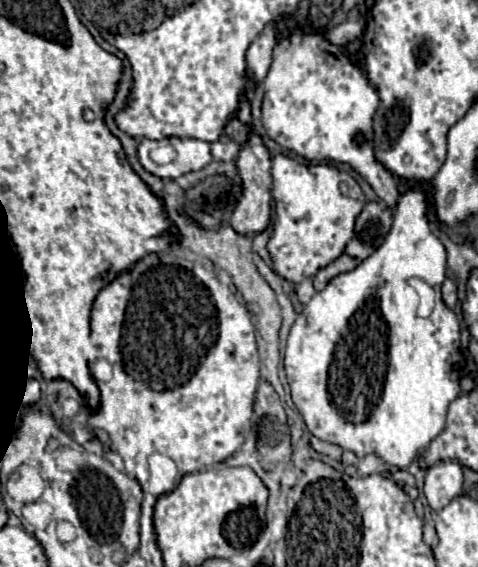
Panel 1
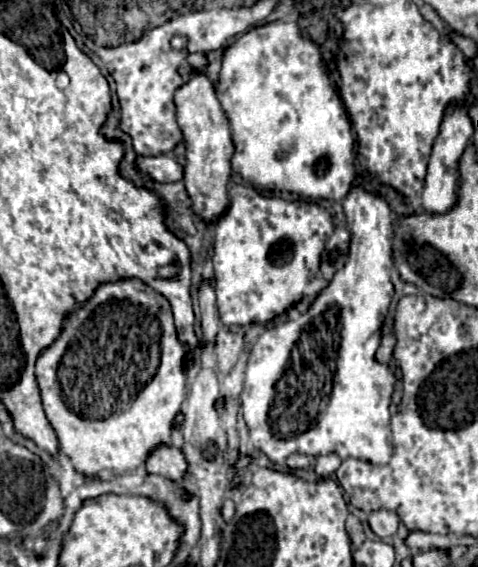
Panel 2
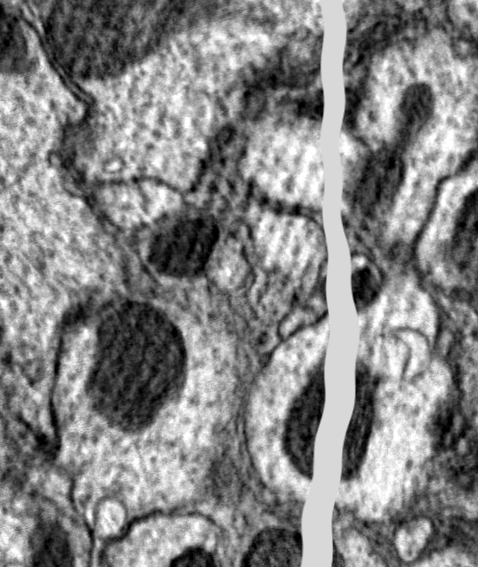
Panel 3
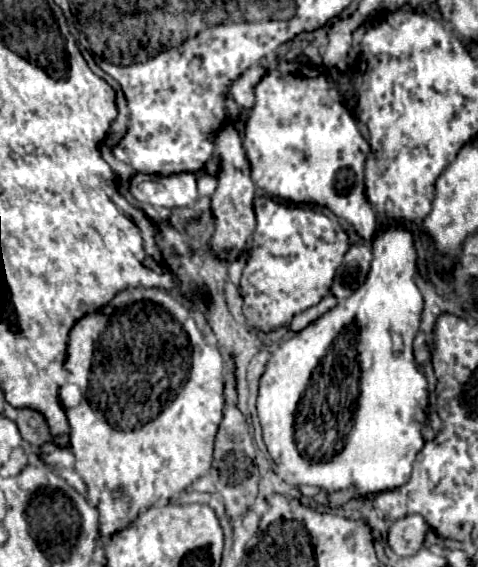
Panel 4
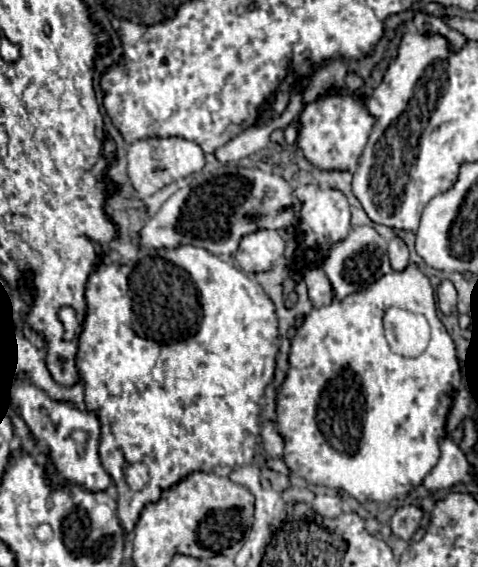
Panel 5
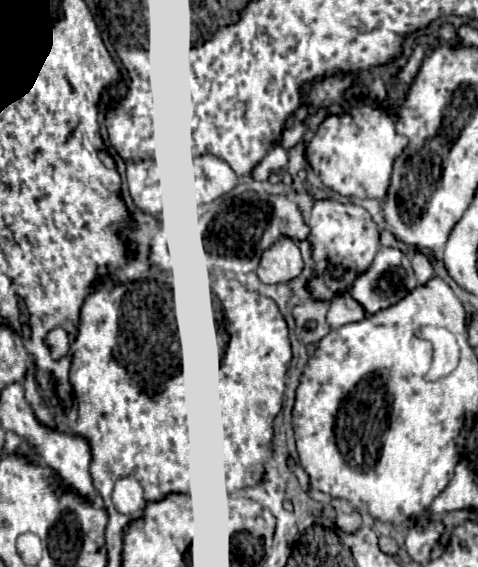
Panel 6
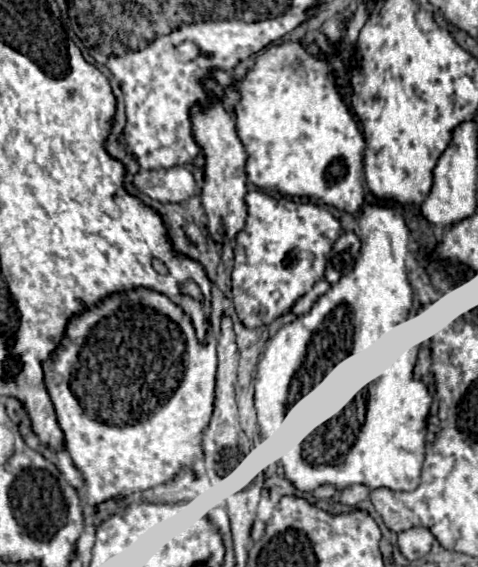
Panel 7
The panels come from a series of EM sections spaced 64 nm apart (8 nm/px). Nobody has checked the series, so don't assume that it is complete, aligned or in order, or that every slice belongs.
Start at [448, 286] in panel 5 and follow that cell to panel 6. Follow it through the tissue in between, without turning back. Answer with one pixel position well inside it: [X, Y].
[476, 328]

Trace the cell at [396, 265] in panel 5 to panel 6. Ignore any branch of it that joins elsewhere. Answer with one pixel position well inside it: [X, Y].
[424, 271]

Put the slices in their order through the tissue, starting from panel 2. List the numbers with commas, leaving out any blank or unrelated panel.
2, 7, 4, 1, 3, 6, 5

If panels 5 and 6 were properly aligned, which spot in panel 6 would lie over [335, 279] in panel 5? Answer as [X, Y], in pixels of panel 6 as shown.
[359, 301]

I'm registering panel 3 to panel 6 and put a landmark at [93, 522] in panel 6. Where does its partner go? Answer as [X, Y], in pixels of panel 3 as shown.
[79, 547]

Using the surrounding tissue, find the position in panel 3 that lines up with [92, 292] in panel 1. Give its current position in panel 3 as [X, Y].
[61, 336]

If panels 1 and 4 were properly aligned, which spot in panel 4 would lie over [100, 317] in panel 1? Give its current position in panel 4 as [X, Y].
[74, 343]

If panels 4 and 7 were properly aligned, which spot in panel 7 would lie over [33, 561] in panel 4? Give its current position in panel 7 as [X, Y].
[22, 548]

